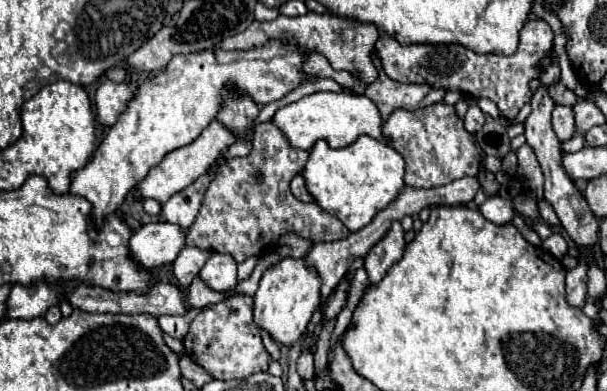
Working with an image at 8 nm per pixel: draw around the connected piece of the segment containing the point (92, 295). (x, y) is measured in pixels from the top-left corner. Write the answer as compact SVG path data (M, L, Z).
M155 283L147 289L147 293L135 293L135 291L111 291L99 285L79 285L75 291L67 297L73 307L91 311L91 313L149 313L149 315L185 315L183 307L183 291L169 283Z

